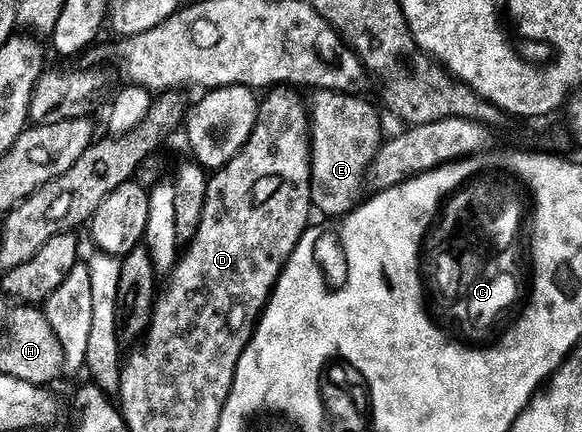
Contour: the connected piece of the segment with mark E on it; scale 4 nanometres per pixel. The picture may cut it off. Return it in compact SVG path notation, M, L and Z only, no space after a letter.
M321 91L314 94L314 110L311 109L312 120L312 193L313 209L324 215L339 220L351 214L357 206L367 201L373 194L378 194L388 190L390 187L401 184L402 181L410 179L404 169L396 172L393 178L384 179L384 174L380 169L385 168L386 162L383 157L386 142L384 144L384 134L388 140L393 140L403 134L406 126L398 115L389 112L382 113L372 102L367 102L366 97L361 95L350 95L333 93L331 91Z

